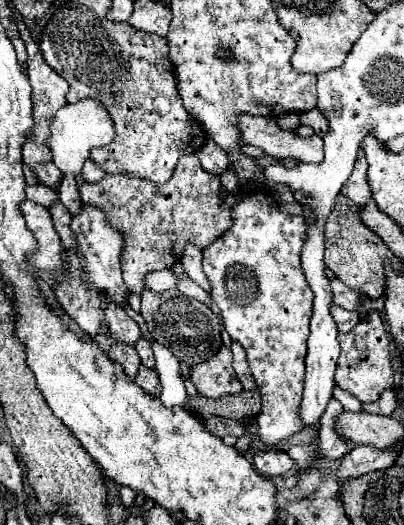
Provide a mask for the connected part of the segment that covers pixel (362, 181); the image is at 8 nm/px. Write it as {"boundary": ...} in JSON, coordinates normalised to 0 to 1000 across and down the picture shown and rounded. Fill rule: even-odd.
{"boundary":[[[896,282],[886,286],[886,301],[881,301],[881,316],[876,316],[871,335],[847,354],[847,370],[861,373],[886,392],[901,392],[921,377],[916,350],[911,350],[911,312],[901,305],[901,286]]]}

